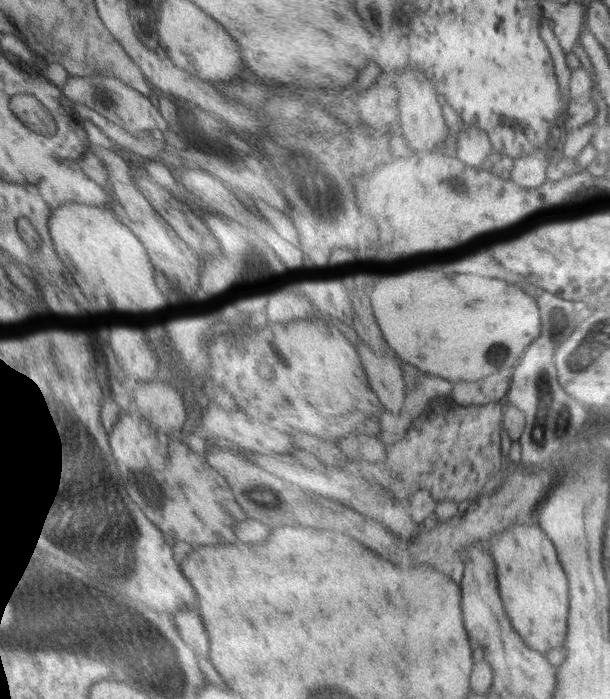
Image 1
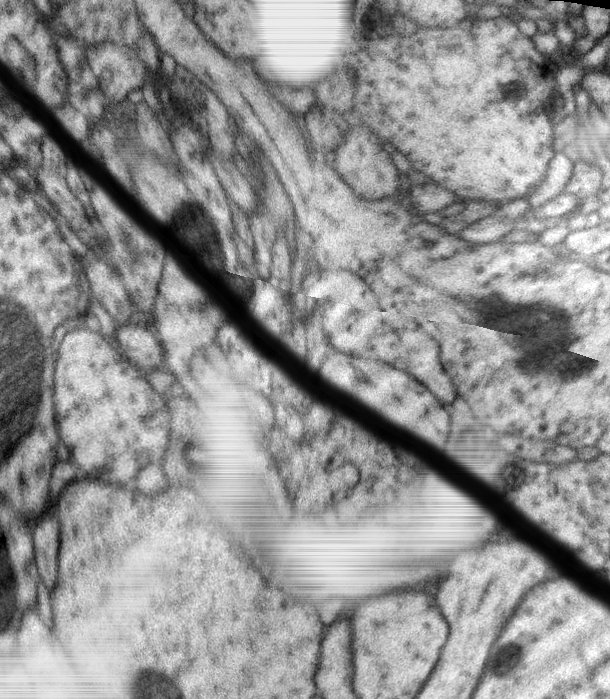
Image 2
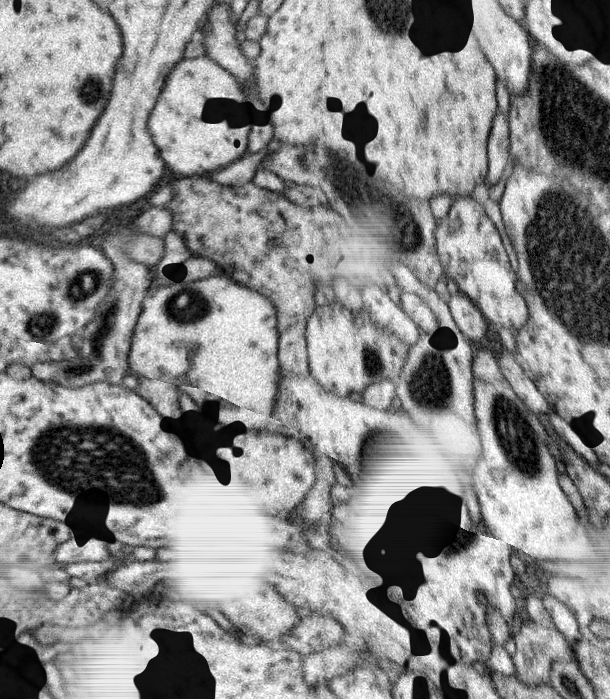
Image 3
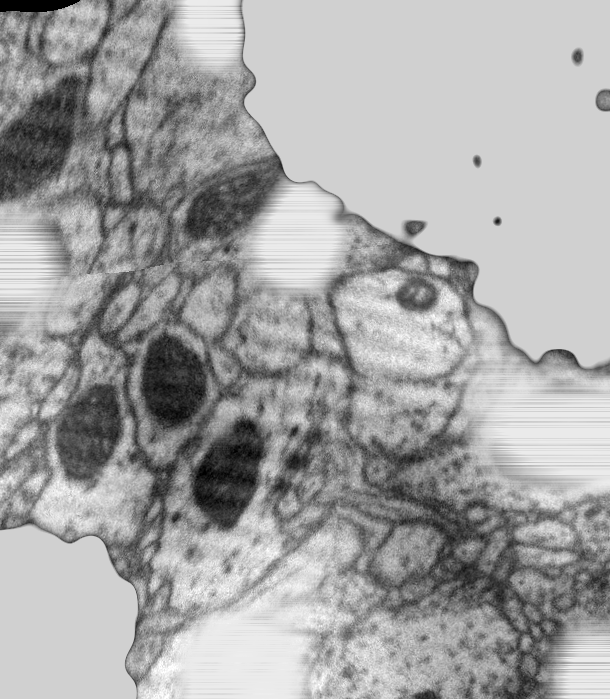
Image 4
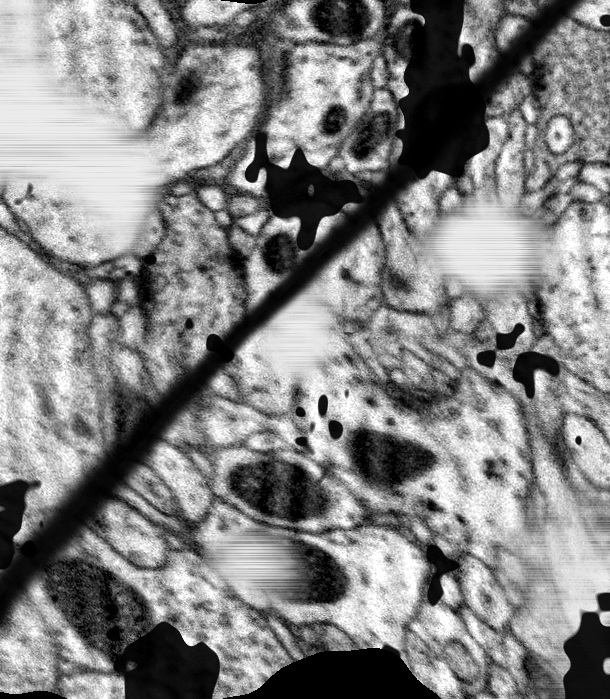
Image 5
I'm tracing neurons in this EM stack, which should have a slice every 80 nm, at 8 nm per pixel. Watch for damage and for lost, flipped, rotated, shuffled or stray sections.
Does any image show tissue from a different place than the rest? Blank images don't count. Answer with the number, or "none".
none

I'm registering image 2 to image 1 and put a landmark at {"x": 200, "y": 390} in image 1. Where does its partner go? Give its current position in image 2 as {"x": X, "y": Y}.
{"x": 186, "y": 339}

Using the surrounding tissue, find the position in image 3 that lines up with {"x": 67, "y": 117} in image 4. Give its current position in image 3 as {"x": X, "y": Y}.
{"x": 553, "y": 106}

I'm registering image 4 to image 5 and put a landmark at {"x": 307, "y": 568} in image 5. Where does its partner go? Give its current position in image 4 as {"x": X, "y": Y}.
{"x": 96, "y": 442}

